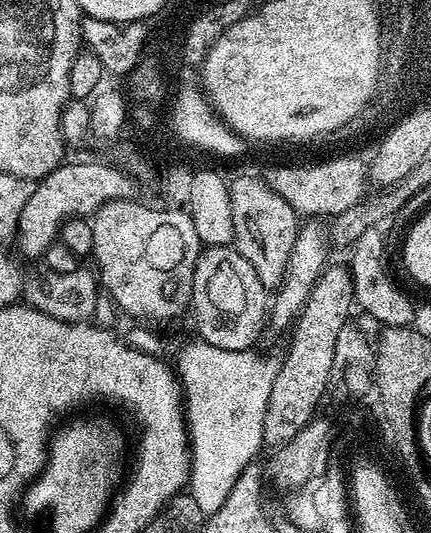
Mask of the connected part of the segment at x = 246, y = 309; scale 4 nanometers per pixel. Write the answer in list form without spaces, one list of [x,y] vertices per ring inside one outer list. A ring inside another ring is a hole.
[[[208,246],[196,260],[192,278],[191,312],[195,314],[200,339],[221,350],[250,351],[269,316],[269,292],[259,276],[236,248]]]

